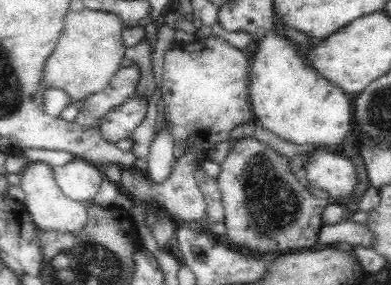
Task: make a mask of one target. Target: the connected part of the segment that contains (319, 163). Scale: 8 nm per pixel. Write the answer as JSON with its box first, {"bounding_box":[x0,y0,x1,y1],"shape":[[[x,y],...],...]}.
{"bounding_box":[303,150,357,201],"shape":[[[315,150],[303,167],[310,186],[325,190],[330,201],[345,200],[357,188],[355,164],[337,152]]]}

